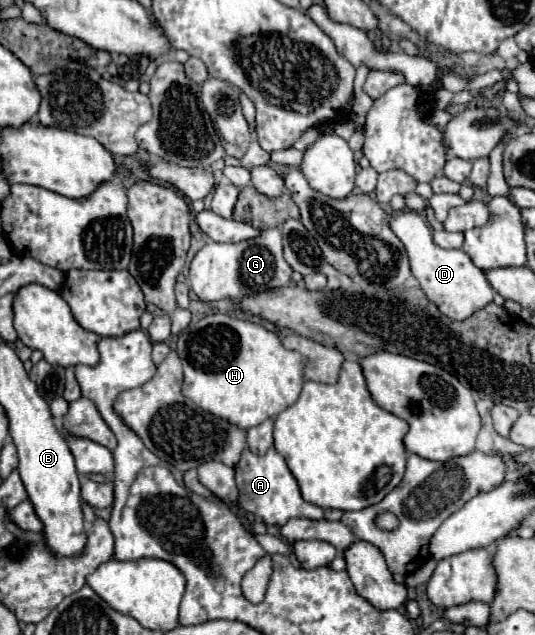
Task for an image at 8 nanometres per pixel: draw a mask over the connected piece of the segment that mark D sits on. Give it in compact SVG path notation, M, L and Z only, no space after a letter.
M414 210L392 212L388 218L388 226L392 228L392 232L396 232L400 242L404 244L410 258L412 274L420 282L420 288L438 306L442 314L454 320L464 320L492 302L494 290L488 284L484 272L476 268L474 262L462 250L444 250L436 246L432 240L432 230L428 230L430 226L426 222L426 216Z

